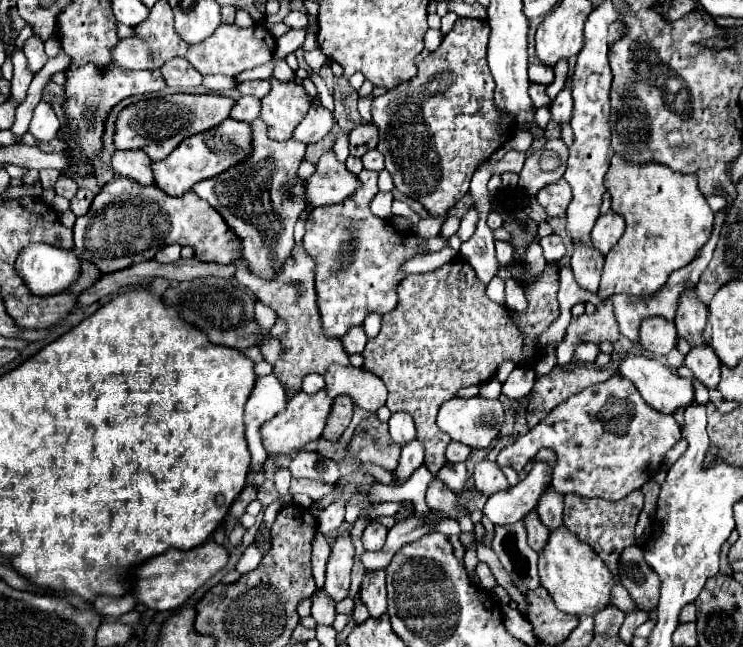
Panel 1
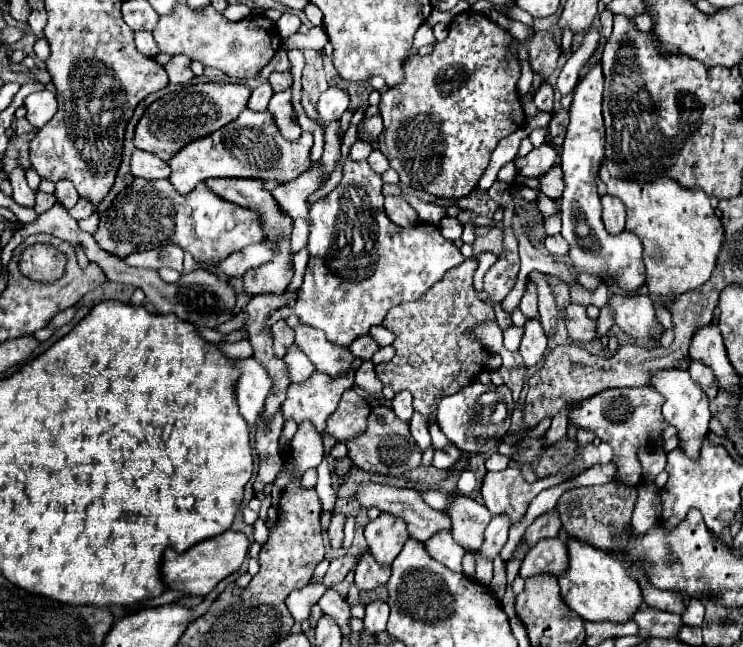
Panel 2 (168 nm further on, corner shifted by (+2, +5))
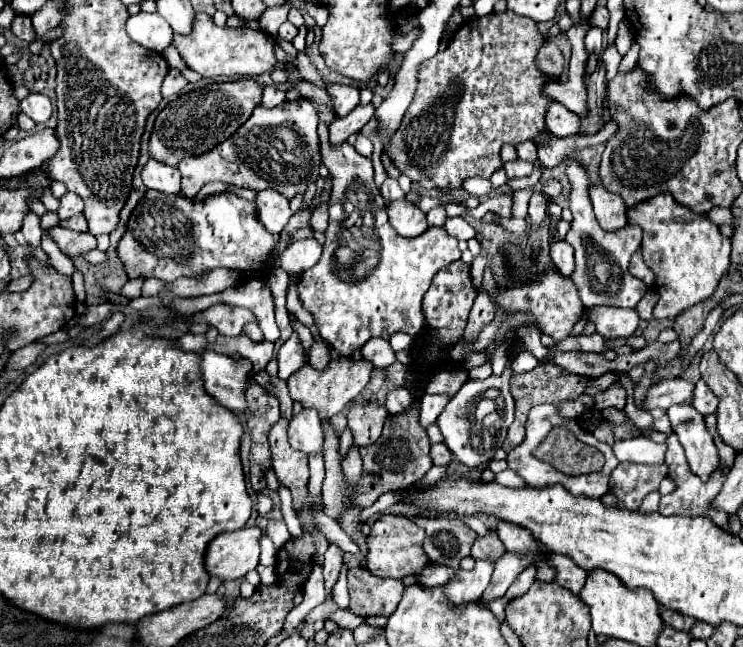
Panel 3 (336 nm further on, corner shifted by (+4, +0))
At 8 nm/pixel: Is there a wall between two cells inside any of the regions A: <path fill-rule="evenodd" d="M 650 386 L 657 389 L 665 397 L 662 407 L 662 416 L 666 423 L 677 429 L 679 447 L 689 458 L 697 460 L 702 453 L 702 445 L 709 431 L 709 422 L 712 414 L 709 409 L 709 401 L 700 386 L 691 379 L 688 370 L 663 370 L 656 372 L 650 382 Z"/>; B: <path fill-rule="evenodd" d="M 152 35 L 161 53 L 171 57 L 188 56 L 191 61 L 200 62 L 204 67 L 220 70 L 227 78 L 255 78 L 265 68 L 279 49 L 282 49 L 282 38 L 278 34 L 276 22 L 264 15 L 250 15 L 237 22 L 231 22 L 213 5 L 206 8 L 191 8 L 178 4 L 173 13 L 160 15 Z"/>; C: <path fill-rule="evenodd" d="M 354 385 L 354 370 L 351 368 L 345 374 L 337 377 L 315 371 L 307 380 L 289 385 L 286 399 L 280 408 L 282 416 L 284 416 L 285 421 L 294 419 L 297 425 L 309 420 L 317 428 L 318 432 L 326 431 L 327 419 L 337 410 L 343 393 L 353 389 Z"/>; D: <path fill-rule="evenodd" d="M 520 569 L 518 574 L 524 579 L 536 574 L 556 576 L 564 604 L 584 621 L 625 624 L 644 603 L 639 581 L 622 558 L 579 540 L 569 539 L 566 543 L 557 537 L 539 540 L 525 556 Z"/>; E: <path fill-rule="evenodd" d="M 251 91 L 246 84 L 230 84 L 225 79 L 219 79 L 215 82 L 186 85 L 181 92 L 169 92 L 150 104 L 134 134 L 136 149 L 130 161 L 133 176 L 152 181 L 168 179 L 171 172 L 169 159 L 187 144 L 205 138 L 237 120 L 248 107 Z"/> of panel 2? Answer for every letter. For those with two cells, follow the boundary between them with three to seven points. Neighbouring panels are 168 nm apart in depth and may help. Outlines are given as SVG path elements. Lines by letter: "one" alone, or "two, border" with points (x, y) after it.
A: one
B: one
C: one
D: two, border (566, 543), (568, 567), (564, 572), (556, 576)
E: two, border (136, 149), (151, 151), (161, 160), (167, 161)

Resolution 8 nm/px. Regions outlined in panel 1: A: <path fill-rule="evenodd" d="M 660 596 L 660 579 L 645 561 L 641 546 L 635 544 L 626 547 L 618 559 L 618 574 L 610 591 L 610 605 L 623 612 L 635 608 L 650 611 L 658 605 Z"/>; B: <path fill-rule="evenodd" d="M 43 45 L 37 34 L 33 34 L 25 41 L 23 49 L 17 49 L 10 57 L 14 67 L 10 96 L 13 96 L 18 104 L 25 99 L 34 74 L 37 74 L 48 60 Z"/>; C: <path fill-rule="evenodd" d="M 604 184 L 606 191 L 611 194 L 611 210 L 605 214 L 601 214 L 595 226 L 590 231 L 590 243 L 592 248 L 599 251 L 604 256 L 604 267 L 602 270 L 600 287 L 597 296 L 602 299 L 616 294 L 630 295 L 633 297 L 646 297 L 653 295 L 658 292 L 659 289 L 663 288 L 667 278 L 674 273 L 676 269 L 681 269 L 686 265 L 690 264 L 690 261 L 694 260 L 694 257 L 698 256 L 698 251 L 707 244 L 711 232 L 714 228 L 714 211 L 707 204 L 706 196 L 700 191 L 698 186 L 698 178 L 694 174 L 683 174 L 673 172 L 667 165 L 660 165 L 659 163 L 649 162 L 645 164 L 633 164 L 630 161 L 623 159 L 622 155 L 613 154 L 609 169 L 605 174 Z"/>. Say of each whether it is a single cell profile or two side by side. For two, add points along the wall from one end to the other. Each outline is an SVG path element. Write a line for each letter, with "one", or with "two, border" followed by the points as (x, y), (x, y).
A: two, border (616, 579), (625, 589), (636, 607)
B: two, border (23, 49), (26, 66), (33, 74)
C: two, border (611, 211), (616, 212), (623, 219), (625, 228), (618, 240), (603, 255)

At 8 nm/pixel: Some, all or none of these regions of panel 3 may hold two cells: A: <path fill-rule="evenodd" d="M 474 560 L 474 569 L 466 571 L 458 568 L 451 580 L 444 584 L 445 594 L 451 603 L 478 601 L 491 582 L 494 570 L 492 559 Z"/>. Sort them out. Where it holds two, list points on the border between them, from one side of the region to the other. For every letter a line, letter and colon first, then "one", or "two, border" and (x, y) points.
A: one

